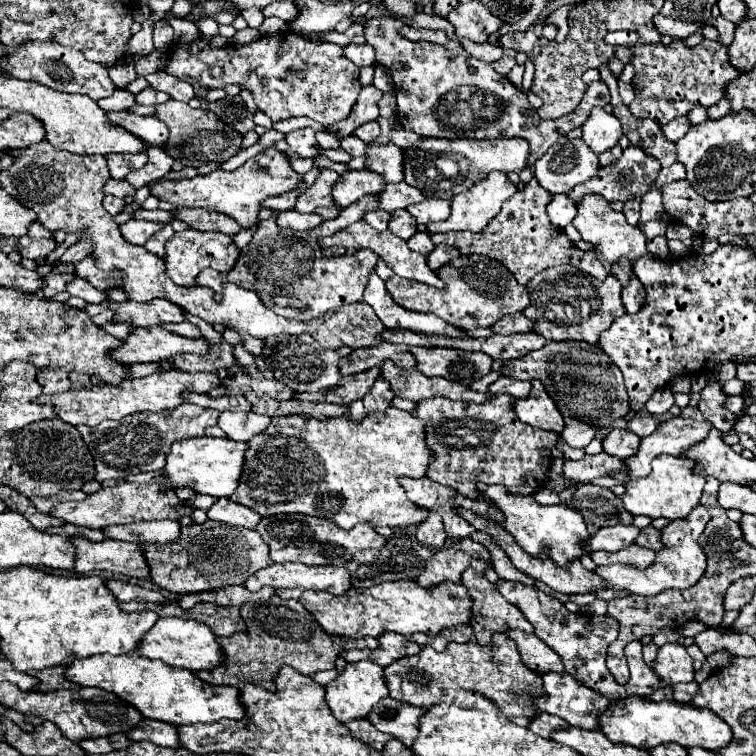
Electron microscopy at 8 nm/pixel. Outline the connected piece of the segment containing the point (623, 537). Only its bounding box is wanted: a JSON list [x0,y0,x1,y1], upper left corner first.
[584,525,640,553]

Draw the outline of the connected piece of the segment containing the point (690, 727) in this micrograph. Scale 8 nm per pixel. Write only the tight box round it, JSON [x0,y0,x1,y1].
[600,697,732,751]

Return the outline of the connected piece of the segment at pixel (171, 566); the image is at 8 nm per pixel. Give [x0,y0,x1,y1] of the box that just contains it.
[140,521,270,593]

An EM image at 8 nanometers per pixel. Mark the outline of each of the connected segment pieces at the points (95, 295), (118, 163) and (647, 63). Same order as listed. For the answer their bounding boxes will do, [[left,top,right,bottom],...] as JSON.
[[66,279,106,303],[106,153,146,179],[606,31,740,125]]

